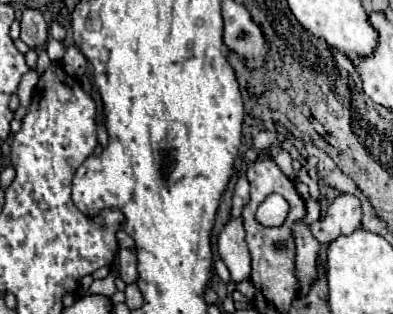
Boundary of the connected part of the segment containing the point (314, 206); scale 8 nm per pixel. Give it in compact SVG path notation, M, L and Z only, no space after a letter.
M308 198L308 214L304 220L294 224L294 236L296 236L296 274L302 284L300 296L308 294L310 284L316 278L316 258L320 254L320 242L312 236L310 224L320 218L320 202L314 198Z

